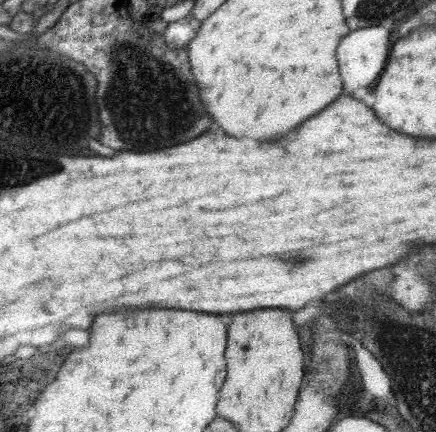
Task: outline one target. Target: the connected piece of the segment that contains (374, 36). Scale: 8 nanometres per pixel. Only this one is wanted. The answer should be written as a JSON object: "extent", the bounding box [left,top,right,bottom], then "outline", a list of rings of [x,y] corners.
{"extent":[336,26,389,94],"outline":[[[366,26],[351,30],[341,38],[337,45],[336,60],[343,82],[343,93],[351,94],[355,88],[369,88],[376,82],[389,54],[389,33],[382,26]]]}

